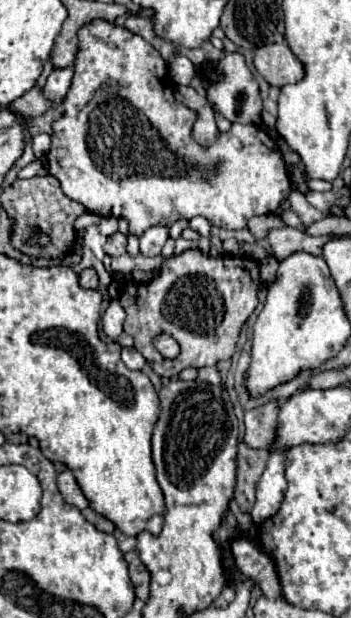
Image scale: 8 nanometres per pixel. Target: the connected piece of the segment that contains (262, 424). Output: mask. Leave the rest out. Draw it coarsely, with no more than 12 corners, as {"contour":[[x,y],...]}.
{"contour":[[276,402],[246,412],[244,442],[270,448]]}

